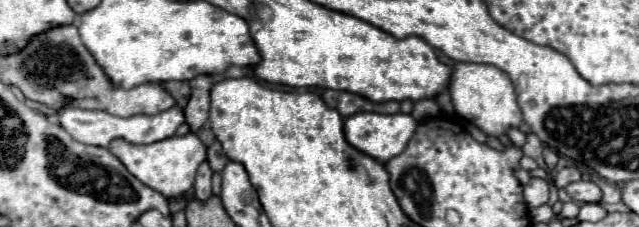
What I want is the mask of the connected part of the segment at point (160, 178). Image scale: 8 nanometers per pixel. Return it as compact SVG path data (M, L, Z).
M187 133L183 137L173 135L149 145L135 145L125 139L113 139L109 143L109 151L113 151L113 155L117 155L117 159L121 159L121 163L125 163L125 167L129 167L129 171L133 171L137 179L141 179L141 183L153 187L165 197L179 197L187 193L193 187L193 177L199 163L207 159L207 147L195 133Z

